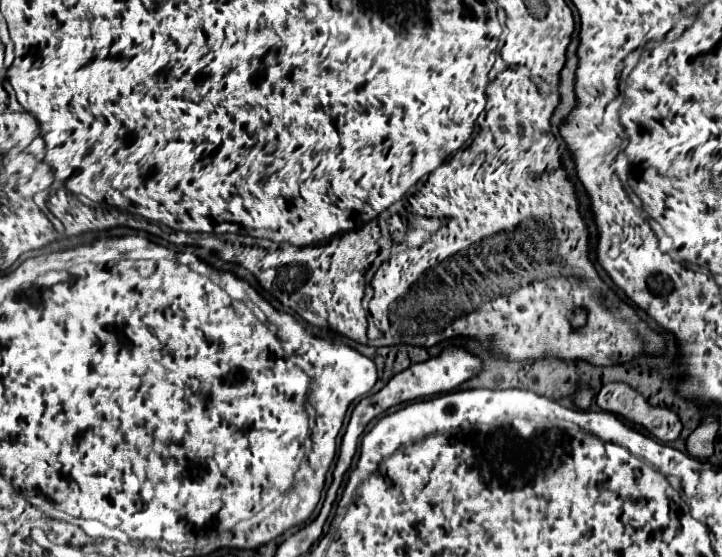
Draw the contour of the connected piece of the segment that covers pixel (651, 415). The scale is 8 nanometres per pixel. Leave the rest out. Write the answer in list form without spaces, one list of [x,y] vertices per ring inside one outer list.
[[[606,383],[600,389],[596,403],[600,409],[612,415],[646,427],[662,443],[676,440],[682,431],[682,423],[674,411],[664,407],[652,407],[628,383]]]

